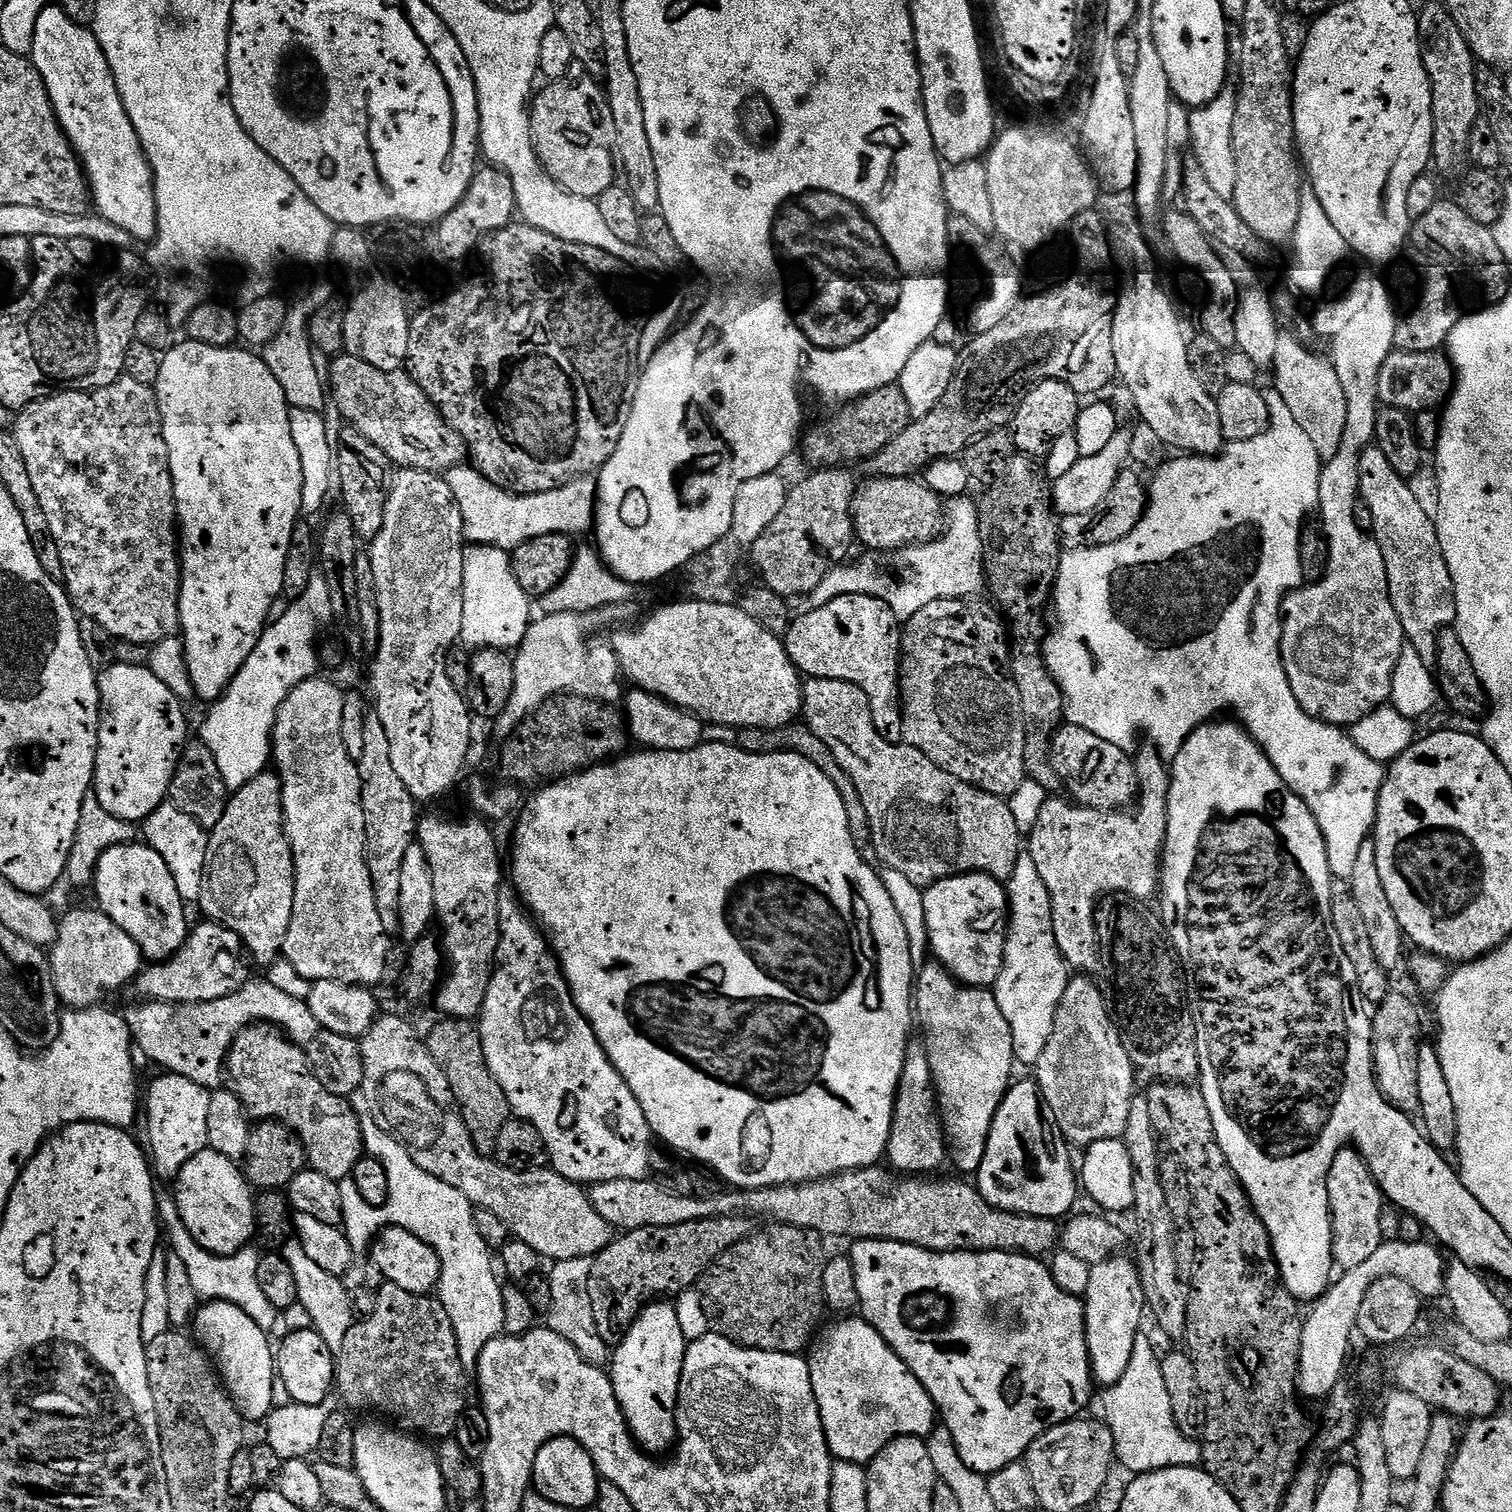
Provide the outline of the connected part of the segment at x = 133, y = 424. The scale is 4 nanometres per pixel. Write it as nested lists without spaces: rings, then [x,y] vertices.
[[[121,376],[119,380],[114,381],[110,386],[102,386],[93,392],[58,392],[54,396],[47,396],[45,400],[35,400],[32,404],[27,404],[25,408],[19,409],[17,418],[14,420],[14,435],[22,454],[26,458],[26,470],[30,470],[30,482],[34,482],[34,494],[38,494],[38,502],[42,502],[42,510],[46,510],[46,519],[50,521],[50,530],[54,534],[54,542],[58,542],[58,554],[62,558],[62,570],[64,579],[62,581],[68,599],[72,601],[73,608],[76,609],[80,616],[94,618],[98,626],[106,626],[106,630],[121,641],[129,644],[146,644],[153,645],[162,642],[162,638],[170,638],[180,632],[180,554],[178,551],[178,521],[176,518],[176,499],[174,498],[174,482],[170,474],[170,454],[166,450],[166,438],[162,430],[162,414],[158,407],[158,398],[153,385],[134,382],[134,378]]]

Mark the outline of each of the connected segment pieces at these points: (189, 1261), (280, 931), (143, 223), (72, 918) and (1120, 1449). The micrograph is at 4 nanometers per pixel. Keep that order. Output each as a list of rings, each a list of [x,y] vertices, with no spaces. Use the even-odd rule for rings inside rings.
[[[158,1184],[155,1188],[155,1206],[157,1219],[160,1221],[166,1240],[172,1244],[173,1253],[182,1258],[182,1262],[189,1271],[190,1282],[200,1299],[224,1300],[231,1304],[238,1305],[246,1314],[250,1314],[258,1323],[258,1326],[267,1331],[273,1331],[275,1324],[278,1324],[278,1309],[267,1300],[266,1294],[262,1291],[261,1283],[258,1282],[258,1266],[261,1255],[254,1252],[252,1248],[222,1256],[210,1252],[195,1242],[193,1236],[185,1228],[182,1222],[181,1211],[178,1210],[175,1193],[165,1185]]]
[[[275,771],[259,772],[246,786],[231,793],[226,814],[222,822],[210,829],[206,866],[202,878],[202,894],[198,907],[205,912],[209,921],[224,924],[240,935],[247,955],[261,966],[273,964],[281,959],[286,930],[290,930],[290,918],[294,912],[294,886],[296,867],[292,857],[292,847],[284,835],[284,807],[282,806],[282,786]]]
[[[59,6],[44,8],[42,14],[38,14],[34,26],[30,59],[38,74],[42,74],[42,82],[50,94],[50,102],[56,112],[60,129],[68,136],[80,165],[84,167],[90,200],[95,211],[106,222],[114,222],[114,226],[126,230],[126,234],[130,234],[133,241],[155,240],[156,182],[152,178],[152,164],[148,161],[142,142],[134,130],[134,122],[130,122],[130,114],[126,114],[126,106],[118,94],[110,62],[106,62],[106,54],[98,42],[95,31],[71,20]]]
[[[76,908],[59,921],[60,929],[50,949],[52,977],[61,1005],[69,1009],[90,1008],[101,1003],[104,992],[116,992],[123,984],[131,985],[142,971],[140,948],[106,913],[92,908]]]
[[[1137,1336],[1134,1354],[1130,1354],[1130,1366],[1104,1392],[1104,1413],[1102,1419],[1114,1434],[1116,1460],[1132,1474],[1157,1472],[1163,1468],[1191,1468],[1202,1460],[1202,1448],[1197,1441],[1186,1438],[1174,1422],[1170,1410],[1170,1394],[1166,1394],[1166,1381],[1160,1369],[1161,1353],[1146,1338]]]

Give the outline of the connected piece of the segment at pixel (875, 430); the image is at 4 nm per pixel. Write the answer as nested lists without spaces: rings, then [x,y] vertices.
[[[899,383],[887,384],[878,390],[868,392],[864,396],[858,396],[854,400],[849,400],[837,410],[833,416],[828,416],[821,422],[817,428],[809,427],[802,436],[802,448],[804,444],[804,456],[810,463],[816,464],[812,466],[840,466],[844,460],[861,460],[867,461],[869,458],[881,452],[884,447],[894,438],[898,438],[898,434],[902,434],[902,430],[906,430],[906,426],[913,421],[910,414],[910,406],[906,406],[906,394],[902,394]]]

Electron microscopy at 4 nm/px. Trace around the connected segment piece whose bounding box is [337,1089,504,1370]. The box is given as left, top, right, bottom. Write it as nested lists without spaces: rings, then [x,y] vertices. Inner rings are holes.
[[[363,1089],[354,1092],[350,1103],[353,1111],[358,1115],[360,1129],[364,1135],[364,1152],[378,1162],[382,1162],[382,1166],[386,1166],[386,1178],[388,1179],[388,1200],[379,1205],[366,1202],[362,1198],[362,1194],[358,1193],[357,1183],[351,1177],[337,1181],[342,1201],[342,1227],[351,1244],[353,1255],[367,1255],[376,1236],[387,1227],[410,1230],[419,1240],[431,1245],[440,1258],[440,1282],[438,1285],[440,1305],[446,1310],[446,1314],[452,1316],[452,1325],[454,1334],[458,1338],[462,1366],[465,1370],[475,1369],[482,1350],[486,1350],[486,1346],[492,1339],[504,1332],[504,1311],[502,1310],[502,1280],[496,1277],[496,1272],[492,1269],[491,1258],[484,1256],[485,1245],[476,1242],[480,1240],[480,1235],[476,1225],[474,1206],[468,1201],[466,1194],[462,1194],[462,1190],[450,1186],[442,1178],[436,1178],[434,1174],[430,1174],[422,1166],[418,1166],[418,1162],[414,1162],[414,1158],[410,1158],[406,1146],[400,1143],[393,1133],[382,1130],[382,1126],[378,1126],[378,1122],[374,1122],[374,1118],[368,1113],[368,1103],[365,1100]],[[456,1259],[460,1259],[460,1276],[452,1276],[452,1260]]]

